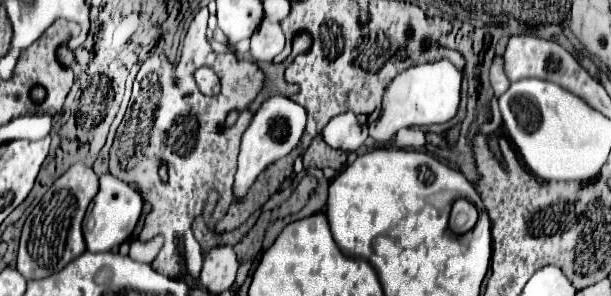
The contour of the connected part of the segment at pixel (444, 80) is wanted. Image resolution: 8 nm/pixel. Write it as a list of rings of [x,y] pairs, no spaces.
[[[439,60],[433,64],[421,64],[403,70],[393,78],[383,96],[383,112],[381,118],[369,126],[369,136],[375,142],[389,144],[391,138],[401,128],[409,126],[425,126],[425,124],[443,124],[457,114],[459,92],[461,92],[461,72],[449,62]]]

